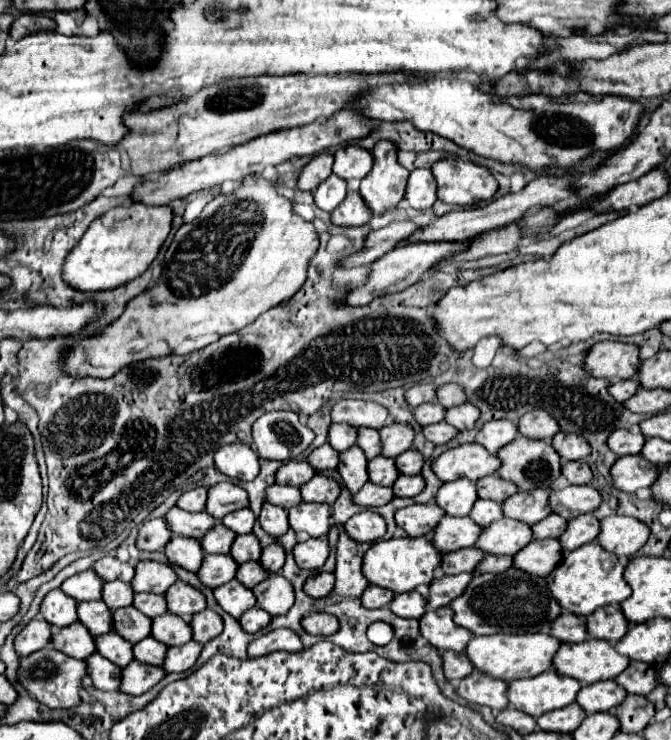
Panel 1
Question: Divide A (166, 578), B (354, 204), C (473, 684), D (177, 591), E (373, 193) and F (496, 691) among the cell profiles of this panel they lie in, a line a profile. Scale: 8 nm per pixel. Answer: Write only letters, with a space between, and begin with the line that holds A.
A
B
C F
D
E

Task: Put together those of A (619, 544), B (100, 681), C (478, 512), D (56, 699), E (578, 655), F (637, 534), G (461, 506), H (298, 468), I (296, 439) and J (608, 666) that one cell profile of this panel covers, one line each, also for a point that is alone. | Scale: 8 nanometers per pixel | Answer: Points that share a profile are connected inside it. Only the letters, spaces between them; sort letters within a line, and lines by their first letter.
A F
B
C
D
E J
G
H
I

